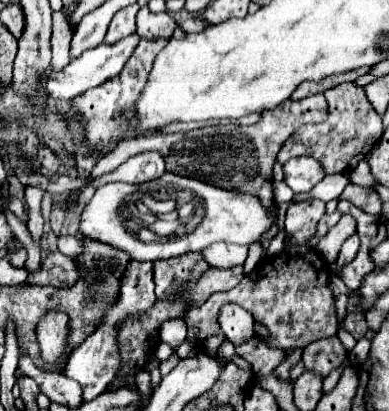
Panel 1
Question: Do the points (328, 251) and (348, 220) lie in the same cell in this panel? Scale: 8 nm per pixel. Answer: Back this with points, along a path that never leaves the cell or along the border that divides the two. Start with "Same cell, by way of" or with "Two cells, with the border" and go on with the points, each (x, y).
Same cell, by way of (339, 236)

